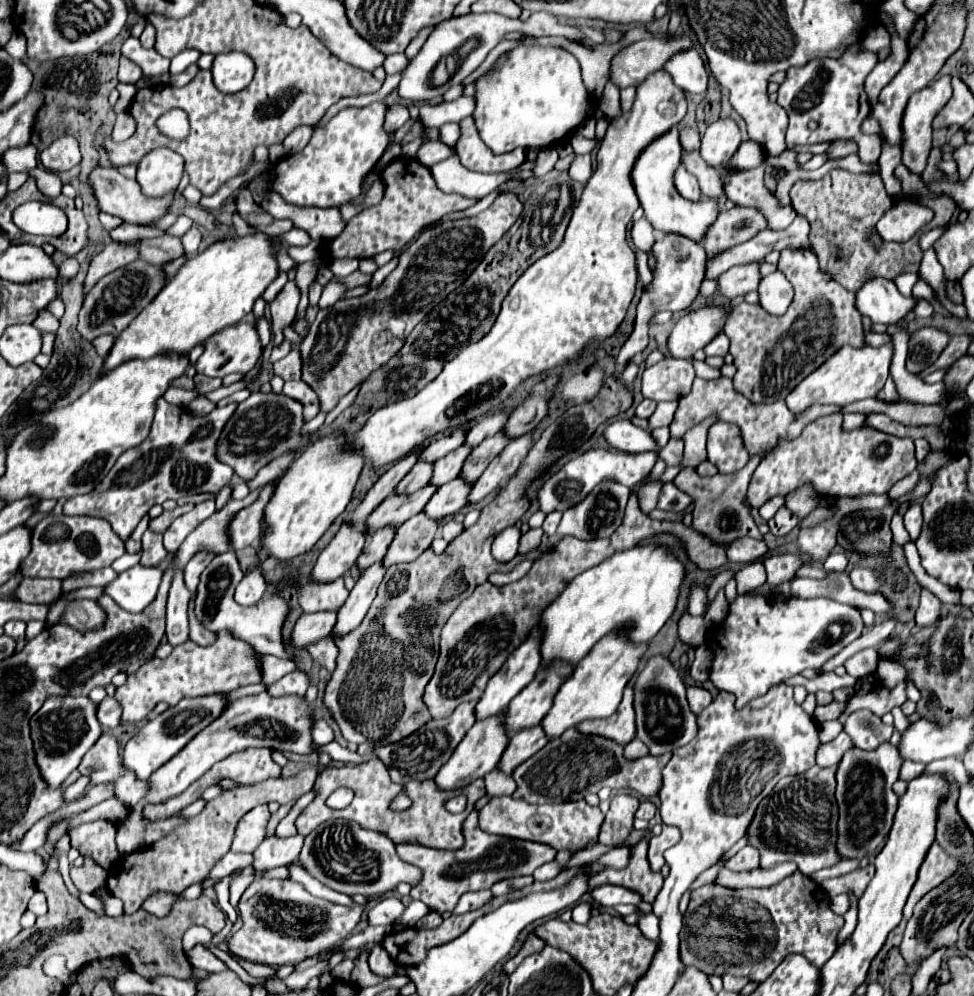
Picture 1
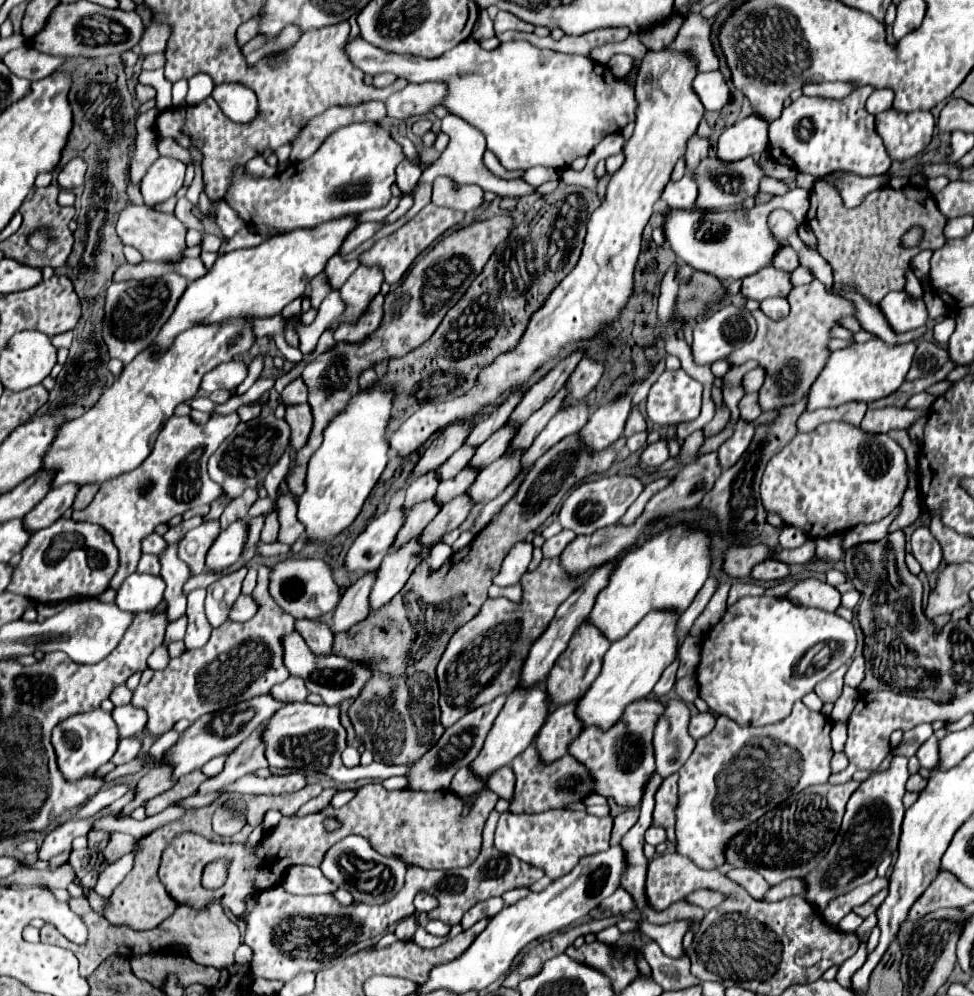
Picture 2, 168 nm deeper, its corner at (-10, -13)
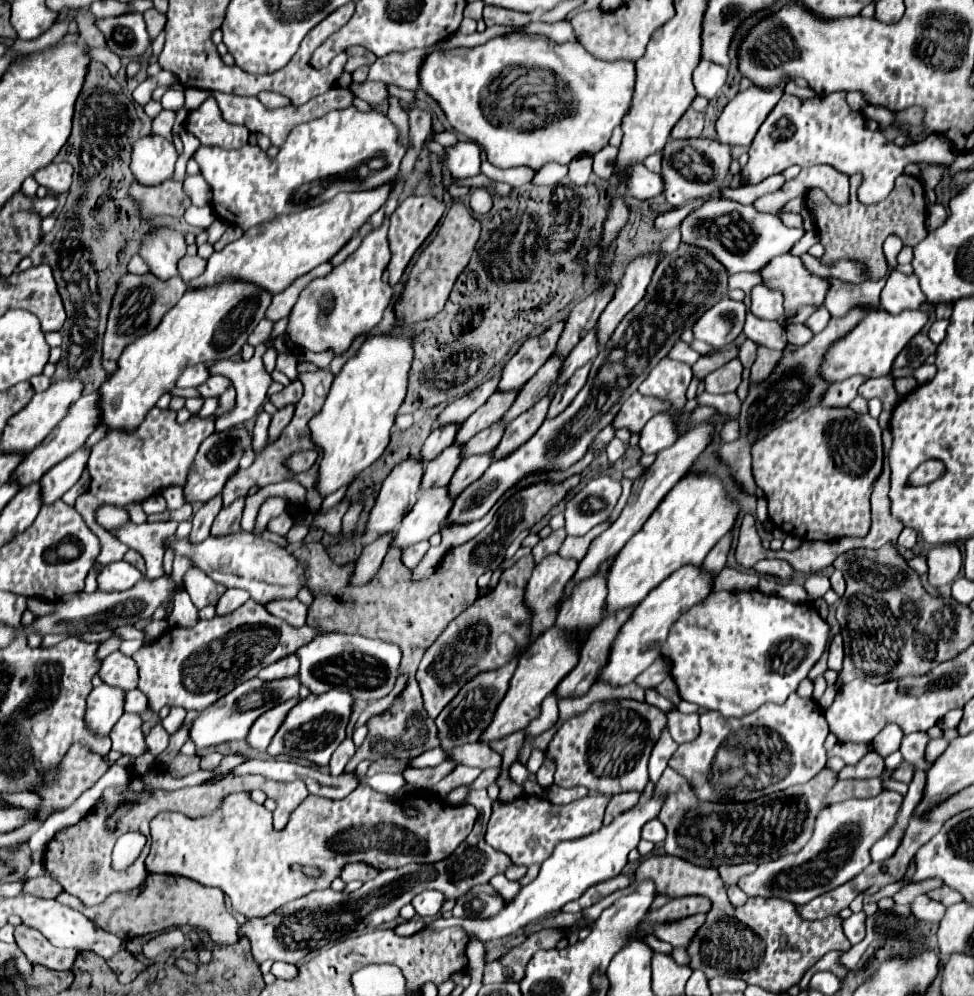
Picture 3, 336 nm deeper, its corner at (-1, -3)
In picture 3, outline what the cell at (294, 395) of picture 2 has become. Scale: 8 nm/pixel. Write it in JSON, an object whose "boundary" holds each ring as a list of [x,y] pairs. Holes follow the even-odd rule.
{"boundary":[[[292,380],[282,392],[272,394],[270,402],[276,408],[282,408],[282,406],[288,406],[288,404],[296,404],[300,398],[302,398],[302,384],[298,380]]]}

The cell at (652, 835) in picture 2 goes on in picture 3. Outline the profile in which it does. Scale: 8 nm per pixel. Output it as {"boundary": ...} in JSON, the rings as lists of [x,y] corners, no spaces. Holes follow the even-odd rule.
{"boundary":[[[658,818],[646,822],[644,828],[642,828],[642,838],[644,838],[644,840],[650,840],[650,842],[654,842],[654,844],[662,842],[662,840],[666,838],[666,830],[664,830],[662,822],[660,822]]]}

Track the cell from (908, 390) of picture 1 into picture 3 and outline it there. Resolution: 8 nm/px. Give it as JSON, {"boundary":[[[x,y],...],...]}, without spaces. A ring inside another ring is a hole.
{"boundary":[[[892,270],[880,294],[880,302],[886,312],[900,314],[904,310],[920,308],[920,304],[926,302],[926,296],[922,294],[918,278],[914,274],[906,276],[902,272]]]}

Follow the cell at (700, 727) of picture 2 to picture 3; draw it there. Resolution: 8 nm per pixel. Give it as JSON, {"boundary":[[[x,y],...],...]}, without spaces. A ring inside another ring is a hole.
{"boundary":[[[672,710],[668,714],[668,728],[672,738],[678,744],[690,742],[700,734],[700,724],[698,724],[698,714],[682,714],[678,710]]]}

